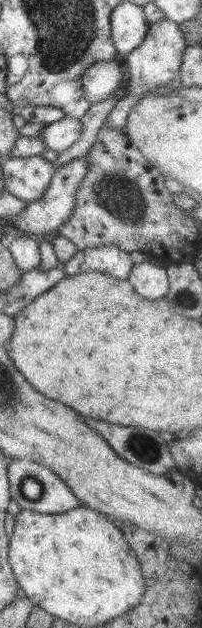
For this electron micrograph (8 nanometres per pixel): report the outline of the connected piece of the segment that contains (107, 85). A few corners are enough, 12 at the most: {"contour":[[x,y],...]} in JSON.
{"contour":[[99,60],[83,73],[84,98],[107,100],[122,90],[119,63]]}

